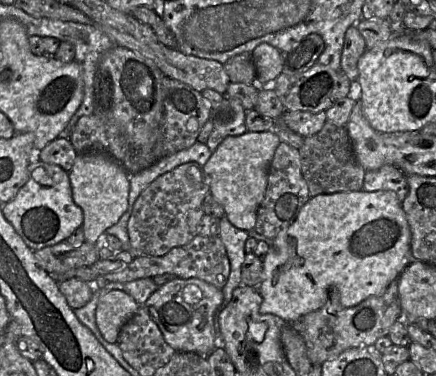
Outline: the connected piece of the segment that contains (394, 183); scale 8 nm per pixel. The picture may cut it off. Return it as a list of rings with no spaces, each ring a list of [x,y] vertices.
[[[384,165],[375,171],[366,171],[362,190],[367,192],[393,191],[401,203],[409,192],[406,174],[393,165]]]

